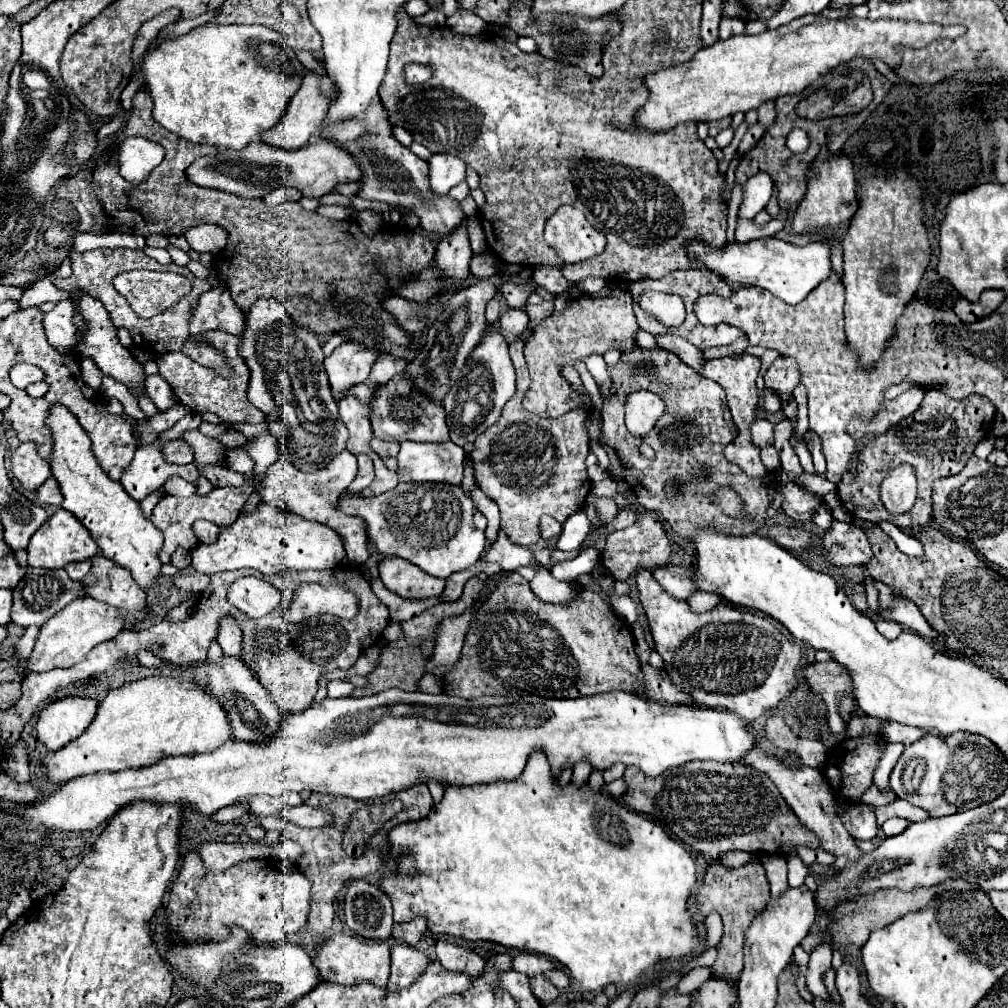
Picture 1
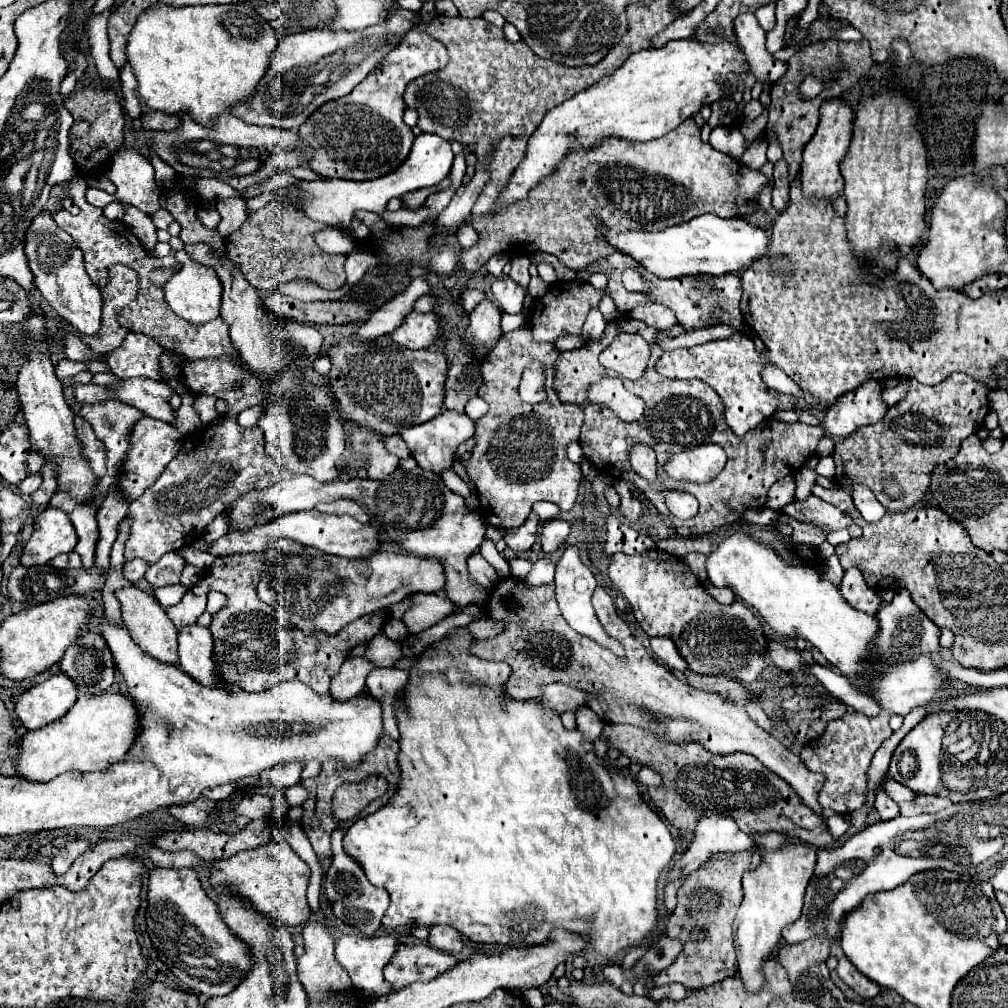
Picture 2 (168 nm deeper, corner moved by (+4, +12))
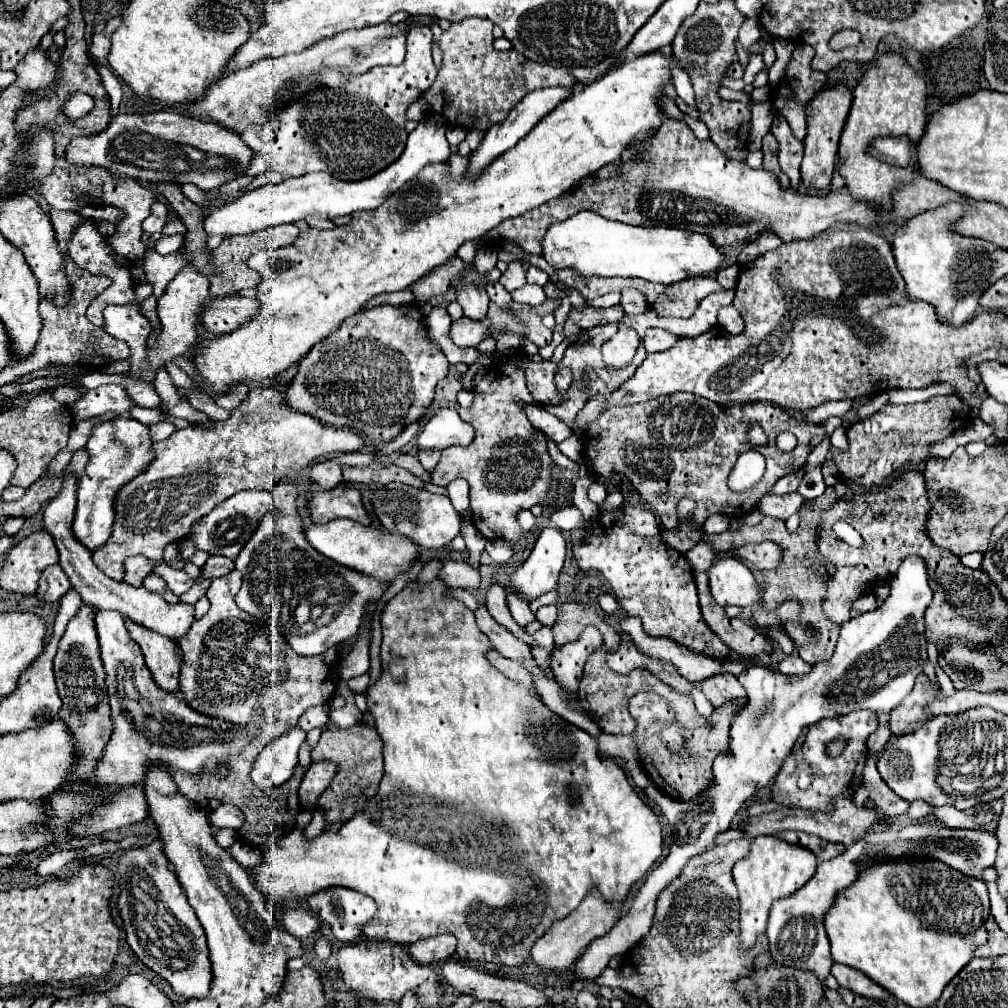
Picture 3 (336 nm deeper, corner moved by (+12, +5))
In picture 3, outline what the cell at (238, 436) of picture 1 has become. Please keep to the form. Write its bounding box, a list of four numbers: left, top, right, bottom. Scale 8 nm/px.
[284,305,448,445]

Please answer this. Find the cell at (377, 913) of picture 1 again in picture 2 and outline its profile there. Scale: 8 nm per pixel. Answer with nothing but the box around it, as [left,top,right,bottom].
[326,828,390,936]

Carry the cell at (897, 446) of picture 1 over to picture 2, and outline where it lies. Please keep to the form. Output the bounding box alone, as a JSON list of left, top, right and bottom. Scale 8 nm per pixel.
[832,374,988,512]

